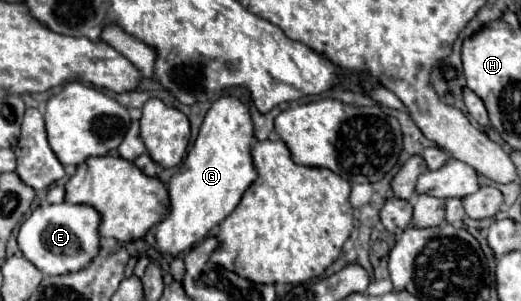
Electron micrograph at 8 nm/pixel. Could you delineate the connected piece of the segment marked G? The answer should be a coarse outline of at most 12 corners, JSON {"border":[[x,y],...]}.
{"border":[[217,99],[167,185],[157,249],[189,251],[257,179],[249,105]]}

